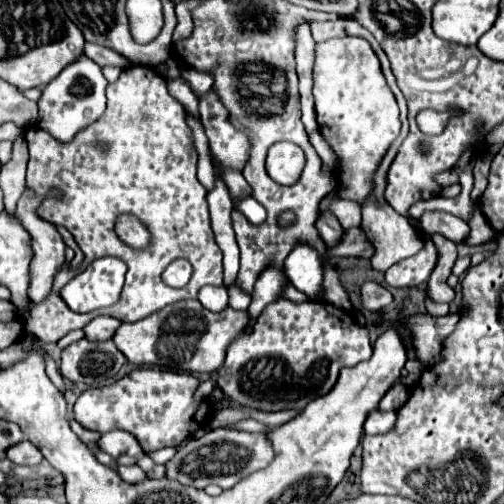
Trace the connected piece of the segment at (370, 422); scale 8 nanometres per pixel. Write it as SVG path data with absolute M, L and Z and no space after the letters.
M375 408L367 414L367 420L363 424L363 432L365 434L385 434L393 428L395 418L397 418L395 412L383 412L383 410Z

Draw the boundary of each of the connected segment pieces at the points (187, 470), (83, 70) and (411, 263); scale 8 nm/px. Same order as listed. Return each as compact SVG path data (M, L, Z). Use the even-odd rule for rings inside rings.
M211 430L201 438L191 438L179 446L179 452L171 462L167 462L167 476L179 480L185 486L205 488L217 484L221 488L233 488L239 480L249 474L269 466L275 458L275 450L265 432L245 432L245 430Z
M81 56L77 62L69 64L57 78L53 78L39 98L39 128L45 128L57 142L71 142L77 132L85 130L105 112L105 88L107 80L101 74L101 68L95 66L91 58Z
M425 234L425 250L417 256L401 260L387 270L387 284L397 288L413 288L429 280L429 274L437 262L437 250L431 238Z

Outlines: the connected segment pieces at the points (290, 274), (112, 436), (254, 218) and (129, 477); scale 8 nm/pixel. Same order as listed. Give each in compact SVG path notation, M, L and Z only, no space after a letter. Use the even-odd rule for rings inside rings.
M309 244L295 246L285 260L285 274L297 290L309 294L311 298L317 298L317 300L321 298L323 266L313 246Z
M121 430L101 434L101 438L97 440L97 448L115 458L123 456L123 454L143 456L143 450L141 450L137 438L133 438L133 434L129 434L129 432L121 432Z
M251 196L237 200L237 202L235 202L235 208L237 208L239 212L243 212L253 224L261 224L261 222L265 222L265 218L267 218L265 208L263 208L255 198L251 198Z
M119 466L117 472L125 482L143 482L147 478L147 472L141 470L139 466Z

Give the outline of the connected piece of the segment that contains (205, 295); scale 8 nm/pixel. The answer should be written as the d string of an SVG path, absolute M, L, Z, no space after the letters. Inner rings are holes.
M205 286L199 290L199 302L211 312L221 312L227 306L227 288L225 286Z

